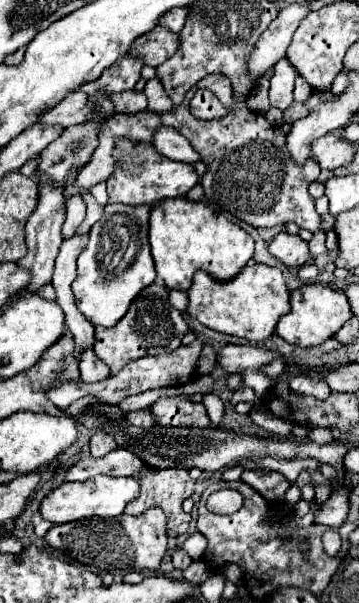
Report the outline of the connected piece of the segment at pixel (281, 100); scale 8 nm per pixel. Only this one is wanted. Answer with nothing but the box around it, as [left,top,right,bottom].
[270,58,298,110]

